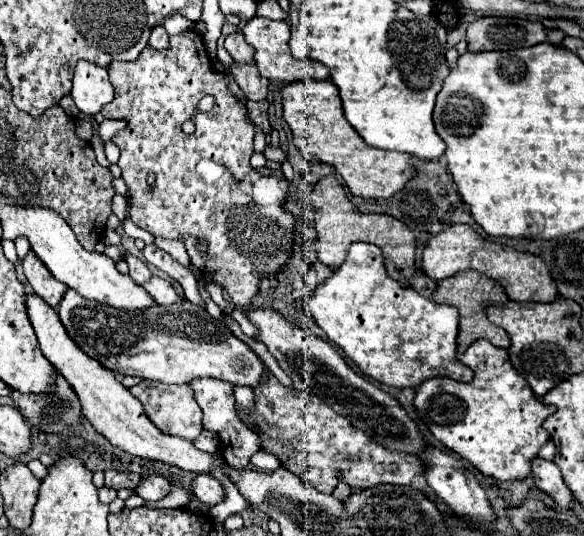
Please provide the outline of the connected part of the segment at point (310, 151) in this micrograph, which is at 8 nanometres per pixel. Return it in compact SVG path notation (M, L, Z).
M329 80L291 82L281 90L283 120L289 124L293 142L303 156L317 158L331 164L345 180L349 192L361 198L391 198L399 192L415 170L409 164L409 154L395 150L377 150L363 142L363 138L347 124L339 100L339 90Z

